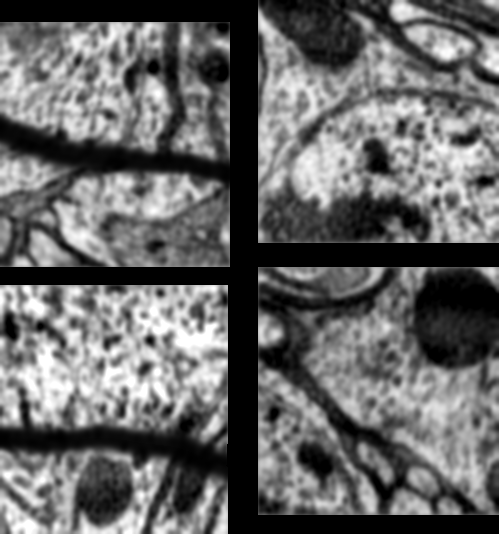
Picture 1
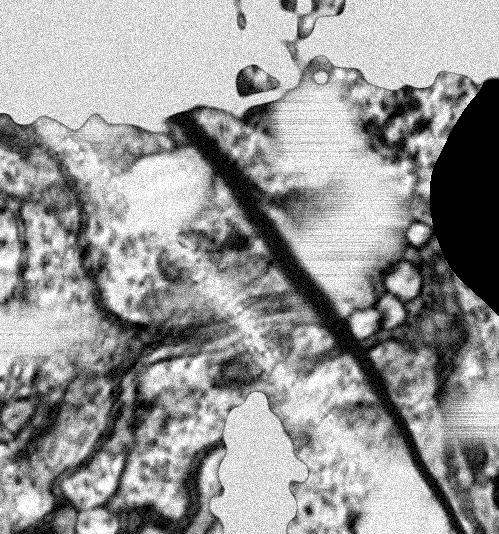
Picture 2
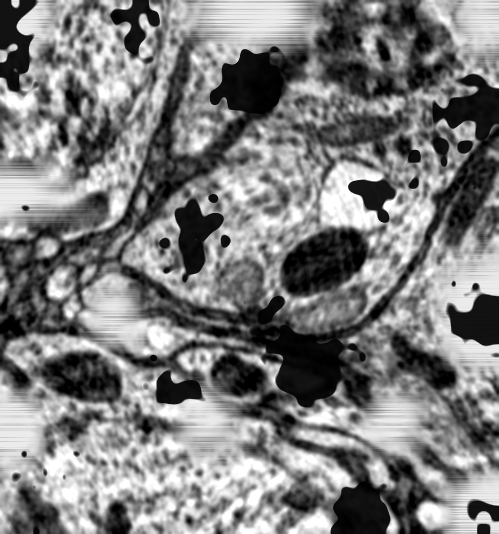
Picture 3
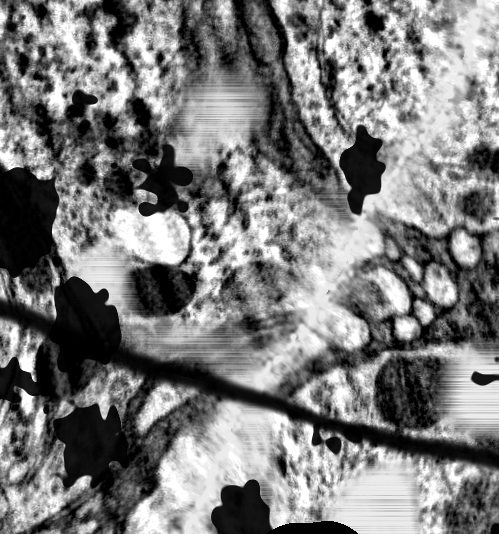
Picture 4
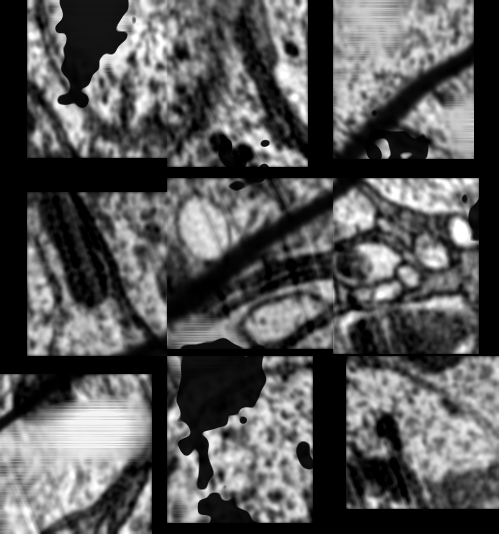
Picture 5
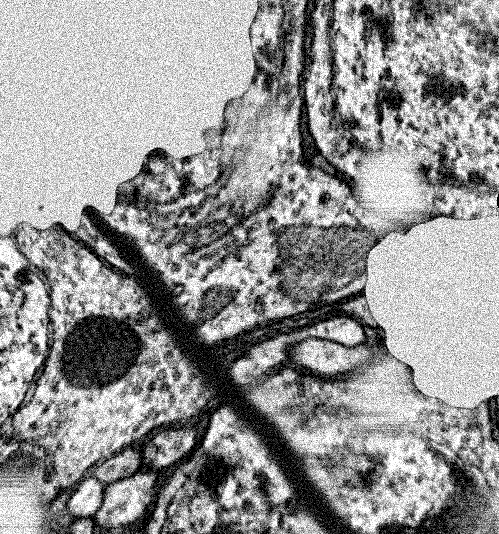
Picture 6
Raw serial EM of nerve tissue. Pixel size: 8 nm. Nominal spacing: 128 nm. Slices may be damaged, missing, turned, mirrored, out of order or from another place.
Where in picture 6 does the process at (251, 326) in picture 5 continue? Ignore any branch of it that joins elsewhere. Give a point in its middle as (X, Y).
(316, 357)

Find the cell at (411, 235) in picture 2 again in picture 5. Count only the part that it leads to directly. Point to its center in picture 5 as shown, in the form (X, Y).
(462, 234)

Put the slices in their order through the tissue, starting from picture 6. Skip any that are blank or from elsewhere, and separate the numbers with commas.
6, 1, 5, 4, 3, 2

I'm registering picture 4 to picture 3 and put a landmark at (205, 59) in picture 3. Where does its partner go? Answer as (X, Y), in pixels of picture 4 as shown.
(280, 88)

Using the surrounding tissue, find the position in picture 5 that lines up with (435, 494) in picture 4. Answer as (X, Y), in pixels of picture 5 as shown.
(434, 476)

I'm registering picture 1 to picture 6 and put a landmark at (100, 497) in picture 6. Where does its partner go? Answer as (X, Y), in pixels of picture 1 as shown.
(421, 502)

